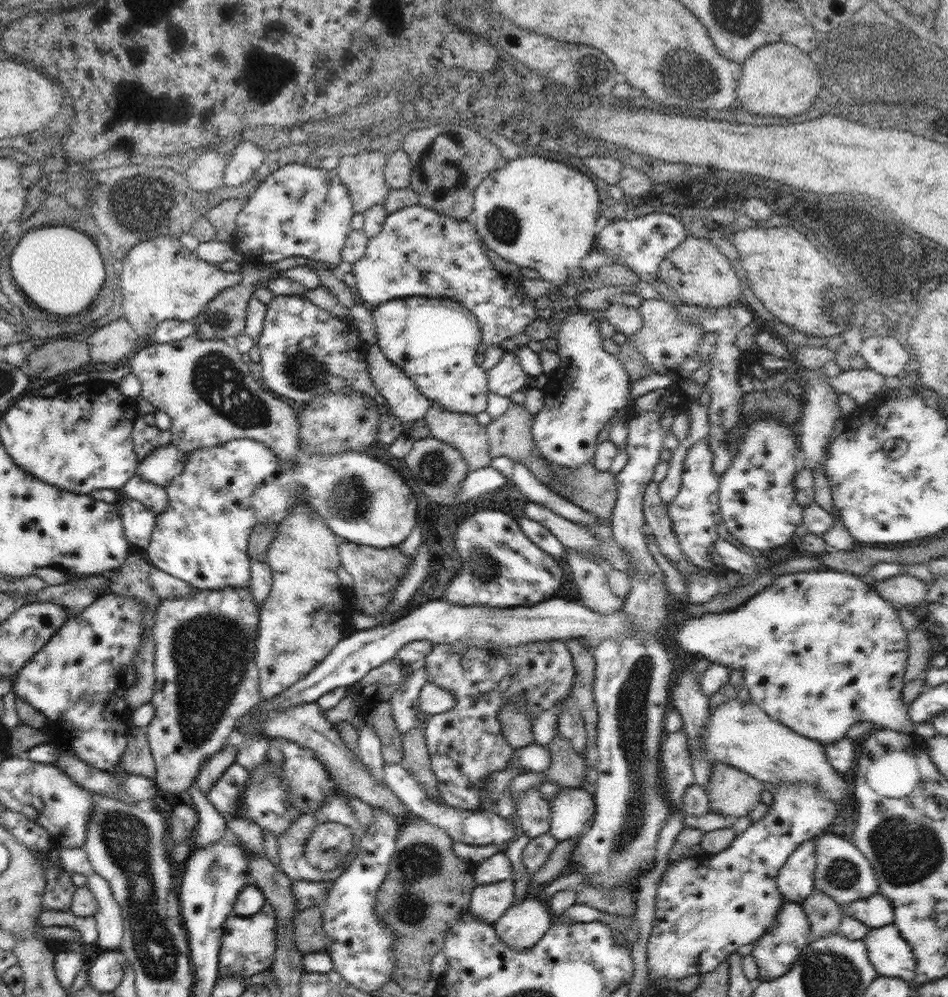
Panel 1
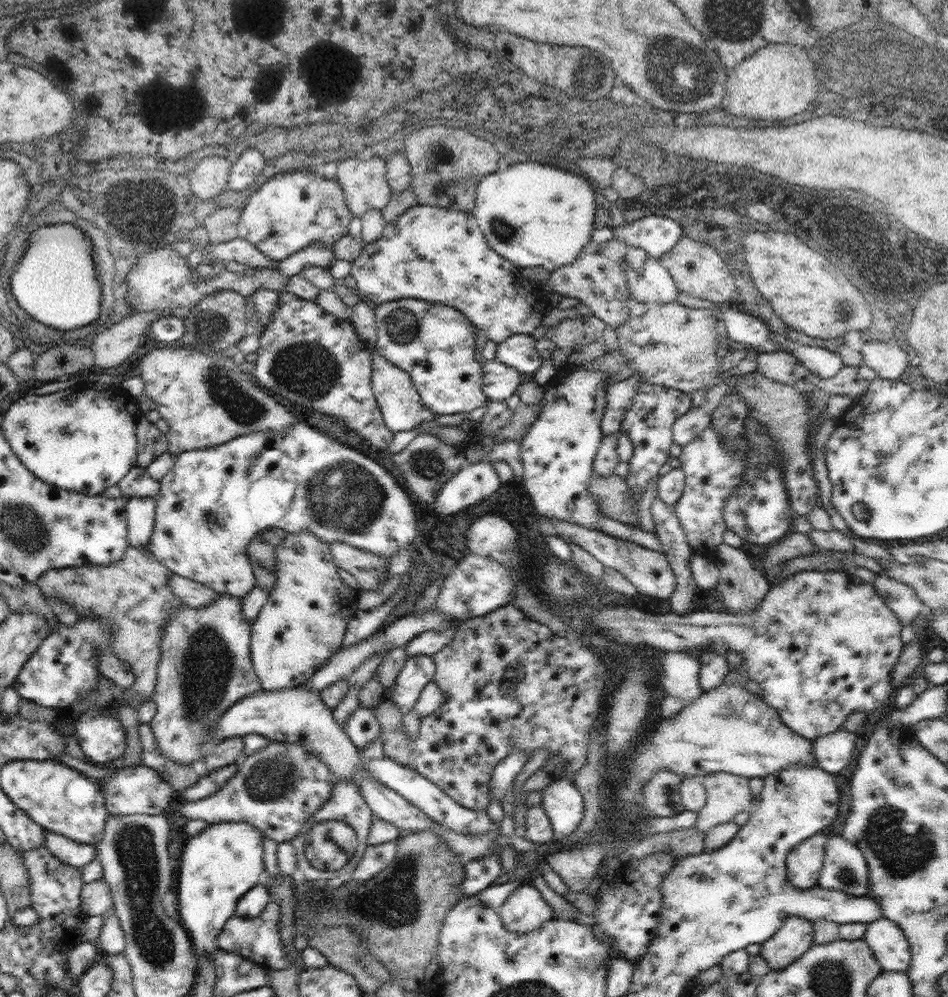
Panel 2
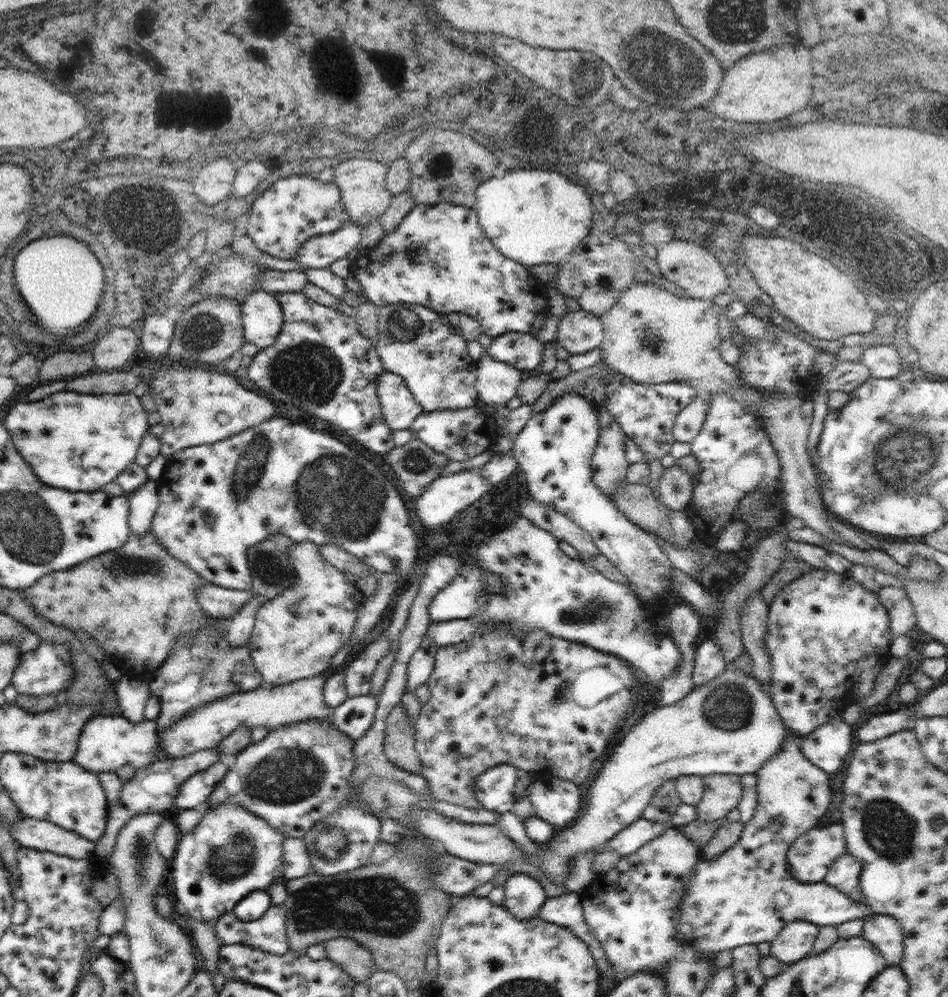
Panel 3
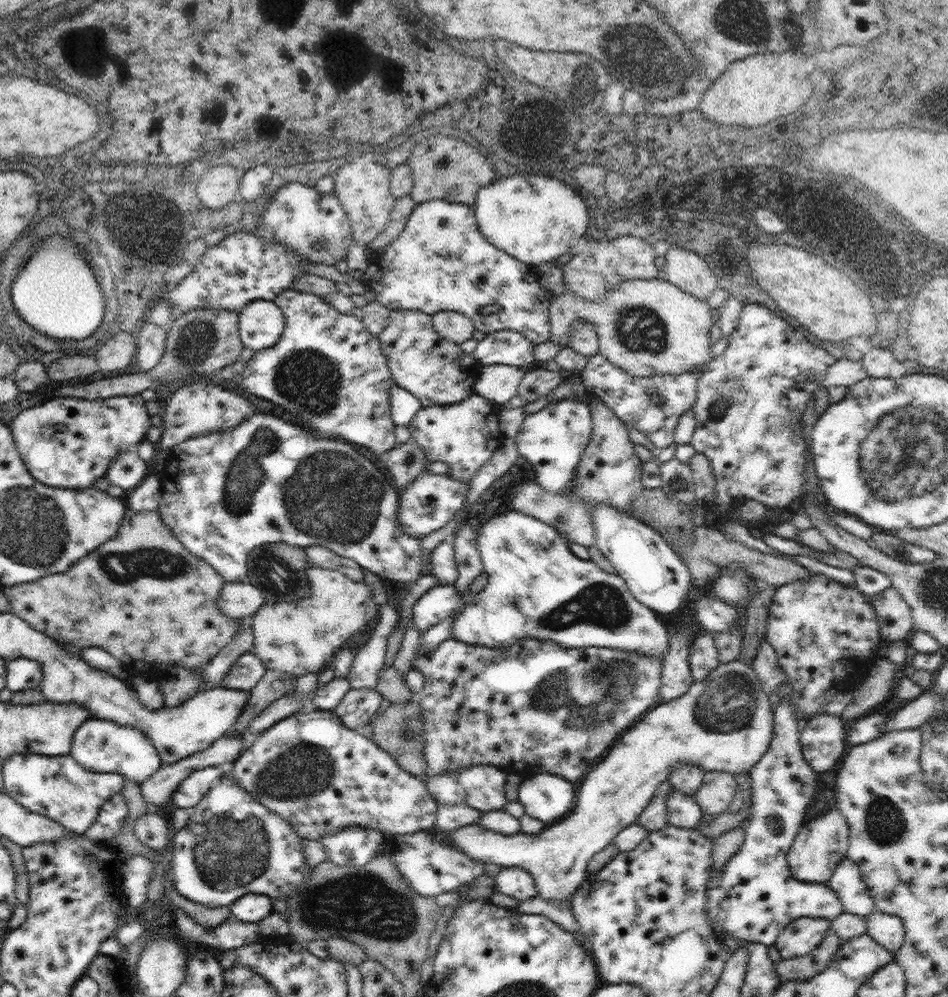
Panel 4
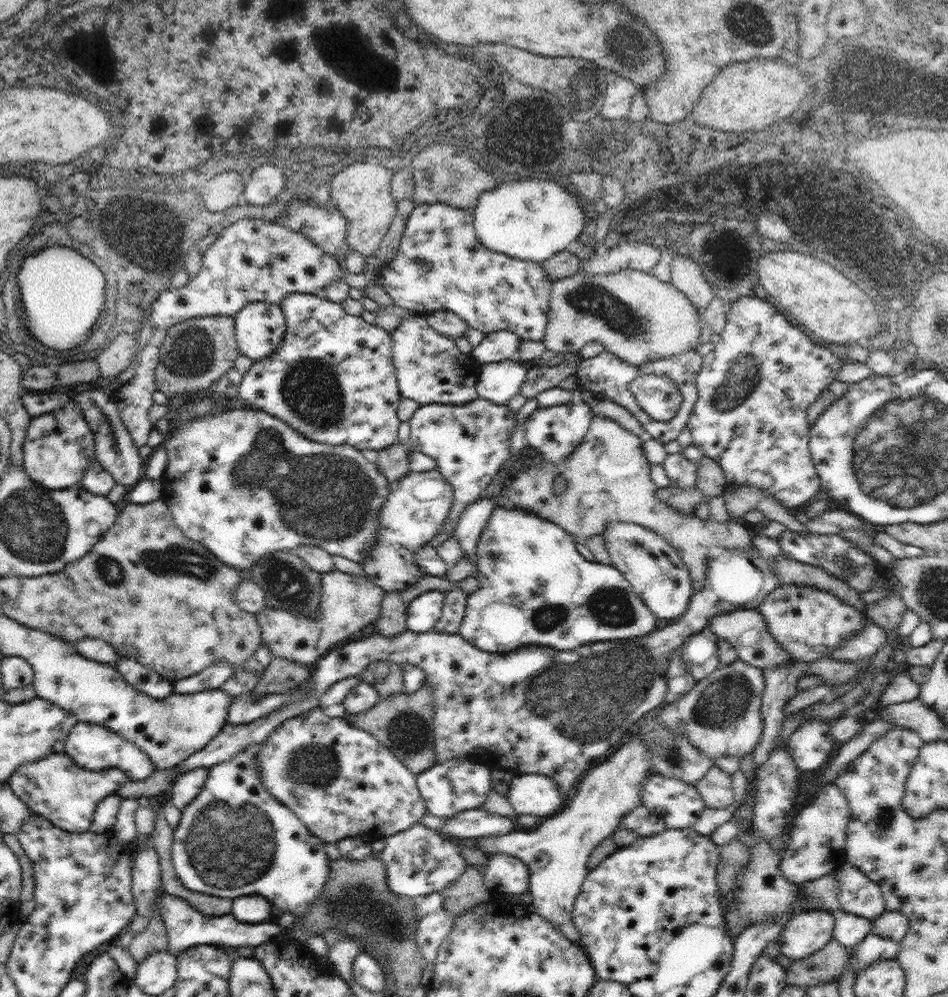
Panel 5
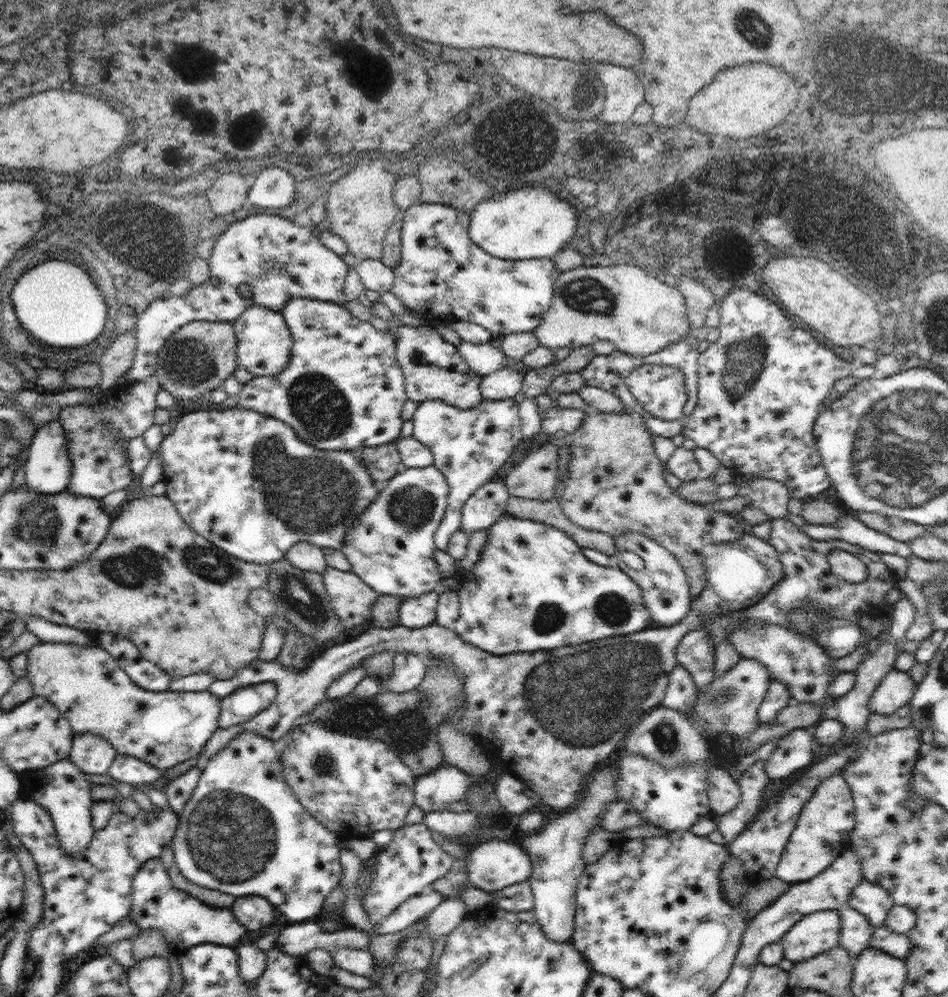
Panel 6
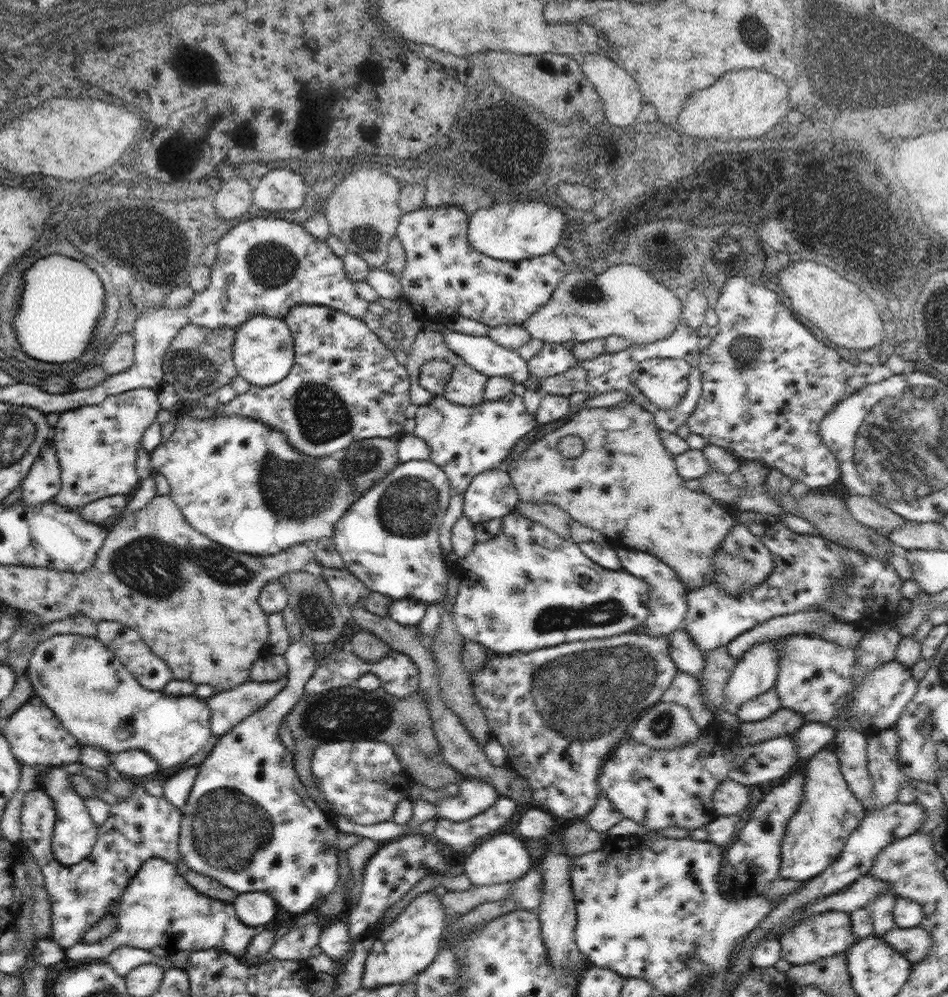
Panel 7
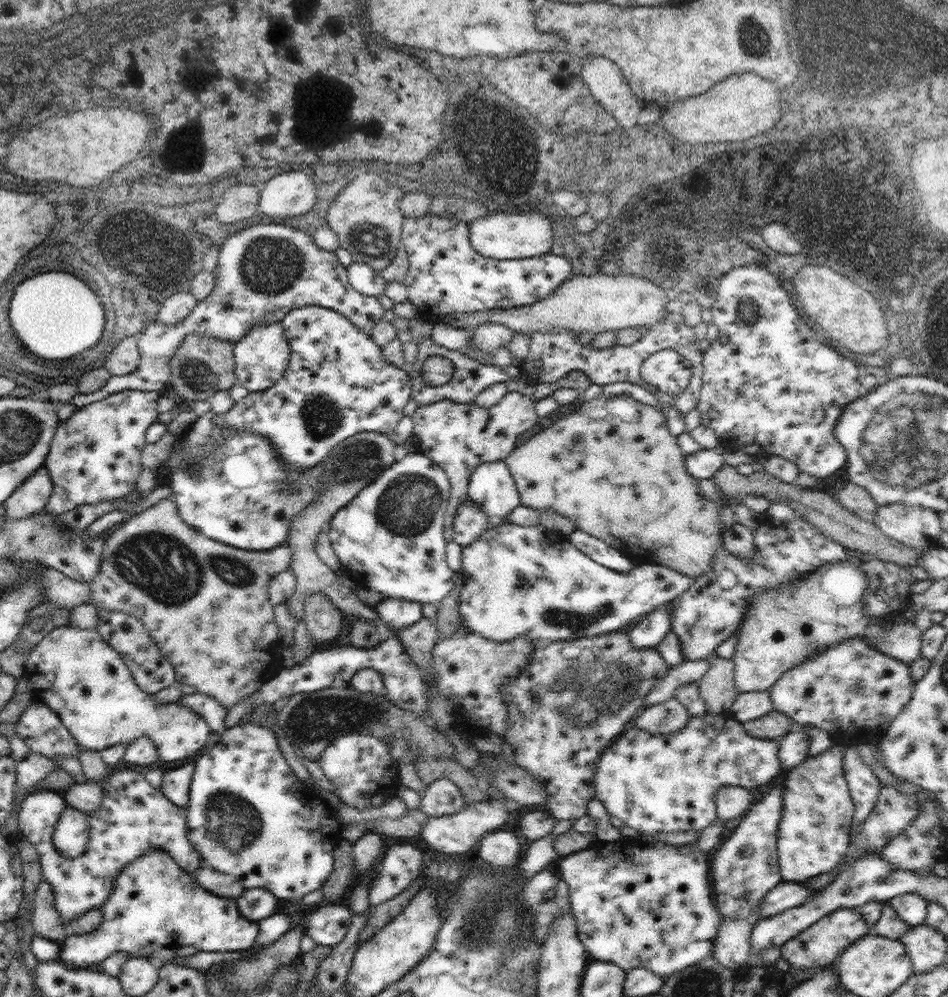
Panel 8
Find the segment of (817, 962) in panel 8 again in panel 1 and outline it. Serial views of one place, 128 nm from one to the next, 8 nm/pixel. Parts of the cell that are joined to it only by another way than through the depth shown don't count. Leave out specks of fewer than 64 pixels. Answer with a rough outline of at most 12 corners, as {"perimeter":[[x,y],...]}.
{"perimeter":[[801,903],[782,904],[753,943],[760,981],[788,972],[811,942]]}

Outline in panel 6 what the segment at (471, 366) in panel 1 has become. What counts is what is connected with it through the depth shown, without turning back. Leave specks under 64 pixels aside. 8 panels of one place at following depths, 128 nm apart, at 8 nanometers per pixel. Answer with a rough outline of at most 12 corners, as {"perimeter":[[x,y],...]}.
{"perimeter":[[429,323],[403,325],[407,399],[475,408],[477,375]]}

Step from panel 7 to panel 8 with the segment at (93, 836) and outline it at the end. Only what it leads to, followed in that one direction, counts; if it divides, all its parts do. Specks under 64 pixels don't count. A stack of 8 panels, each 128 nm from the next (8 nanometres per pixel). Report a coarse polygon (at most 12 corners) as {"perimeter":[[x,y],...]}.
{"perimeter":[[65,806],[53,834],[54,847],[70,859],[90,841],[80,810]]}

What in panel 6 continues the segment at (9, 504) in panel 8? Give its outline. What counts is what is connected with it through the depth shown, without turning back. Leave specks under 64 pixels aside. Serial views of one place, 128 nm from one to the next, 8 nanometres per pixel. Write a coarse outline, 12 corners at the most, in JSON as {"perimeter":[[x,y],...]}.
{"perimeter":[[60,420],[36,430],[25,484],[41,494],[65,490],[72,476]]}

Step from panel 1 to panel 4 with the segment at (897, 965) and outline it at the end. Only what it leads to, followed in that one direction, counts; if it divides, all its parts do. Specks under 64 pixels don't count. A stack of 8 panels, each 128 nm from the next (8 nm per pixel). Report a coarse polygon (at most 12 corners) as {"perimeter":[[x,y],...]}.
{"perimeter":[[878,910],[866,933],[892,954],[905,939],[902,919]]}

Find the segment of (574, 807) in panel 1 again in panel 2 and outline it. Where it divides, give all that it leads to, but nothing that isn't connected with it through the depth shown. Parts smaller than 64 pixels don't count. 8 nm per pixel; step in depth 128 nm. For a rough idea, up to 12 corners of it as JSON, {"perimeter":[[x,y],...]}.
{"perimeter":[[573,779],[542,790],[553,838],[564,840],[582,822],[583,796]]}

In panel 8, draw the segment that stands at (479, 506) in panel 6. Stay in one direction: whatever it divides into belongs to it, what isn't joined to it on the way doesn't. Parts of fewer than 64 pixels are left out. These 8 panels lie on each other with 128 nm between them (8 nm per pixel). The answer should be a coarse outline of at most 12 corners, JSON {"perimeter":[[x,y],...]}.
{"perimeter":[[503,460],[478,465],[468,499],[498,525],[521,504]]}

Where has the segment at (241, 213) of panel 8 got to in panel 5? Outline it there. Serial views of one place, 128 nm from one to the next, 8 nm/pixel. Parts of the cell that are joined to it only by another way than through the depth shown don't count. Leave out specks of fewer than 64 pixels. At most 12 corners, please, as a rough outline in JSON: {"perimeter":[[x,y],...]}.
{"perimeter":[[238,172],[212,174],[201,188],[210,213],[236,206],[245,180]]}

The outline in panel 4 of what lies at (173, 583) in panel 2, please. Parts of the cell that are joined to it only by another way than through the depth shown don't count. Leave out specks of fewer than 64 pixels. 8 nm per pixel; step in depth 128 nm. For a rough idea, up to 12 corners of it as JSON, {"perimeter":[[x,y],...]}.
{"perimeter":[[248,580],[225,582],[220,611],[251,619],[264,604]]}

